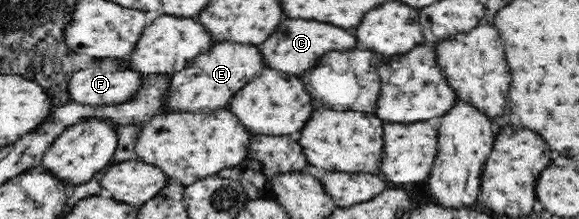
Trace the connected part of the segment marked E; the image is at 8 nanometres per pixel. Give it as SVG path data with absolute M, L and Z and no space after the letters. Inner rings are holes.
M216 42L210 46L206 54L200 54L192 66L176 72L172 76L174 92L168 94L168 104L174 104L168 108L170 113L178 112L206 112L206 110L218 110L228 106L228 100L244 86L248 84L258 72L264 70L262 54L256 46L250 44L230 44L230 42Z

